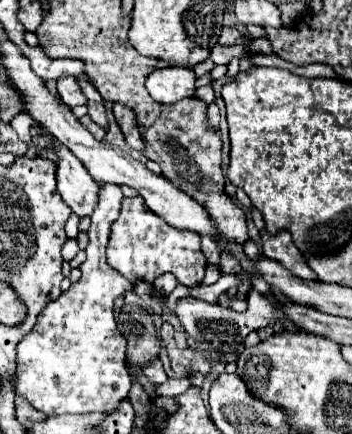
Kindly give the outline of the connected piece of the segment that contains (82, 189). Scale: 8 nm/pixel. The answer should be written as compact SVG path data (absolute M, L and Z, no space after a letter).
M53 141L49 147L57 151L57 189L63 201L71 207L77 217L91 217L97 205L97 183L85 171L83 163L69 153L67 147Z

